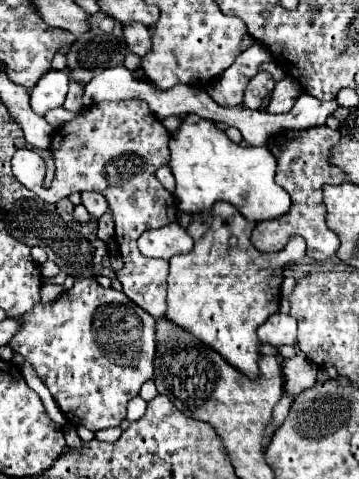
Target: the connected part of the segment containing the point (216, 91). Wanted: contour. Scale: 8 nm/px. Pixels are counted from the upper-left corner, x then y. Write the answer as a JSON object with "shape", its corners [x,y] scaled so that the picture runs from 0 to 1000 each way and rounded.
{"shape":[[[705,92],[694,104],[660,117],[643,142],[632,142],[621,154],[599,163],[593,175],[582,175],[571,188],[577,196],[610,217],[610,221],[666,221],[677,217],[677,196],[694,175],[694,167],[716,154],[716,142],[727,129],[755,125],[749,104],[727,92]]]}

